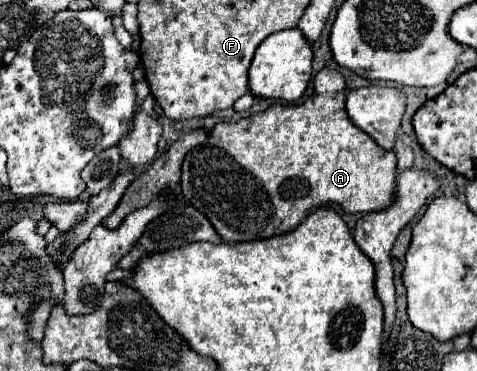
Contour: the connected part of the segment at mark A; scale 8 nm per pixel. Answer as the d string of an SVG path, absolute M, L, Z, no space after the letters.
M321 69L315 77L313 95L309 99L305 99L301 105L271 105L267 111L255 113L247 119L239 119L237 123L217 123L211 129L209 139L203 145L195 147L193 151L189 151L185 155L181 189L183 189L183 197L187 199L187 203L197 207L201 213L207 215L207 219L213 223L215 231L223 237L223 241L239 243L239 241L257 241L257 239L269 239L269 237L275 237L275 235L281 235L281 233L289 233L301 223L301 219L305 217L307 211L311 211L315 207L323 207L327 203L341 205L345 213L373 213L373 211L387 209L389 205L393 205L393 199L395 199L395 189L397 189L395 177L397 177L395 151L381 149L365 131L361 131L359 127L355 127L349 121L347 111L345 111L345 81L343 81L343 75L339 71L333 71L333 69Z

